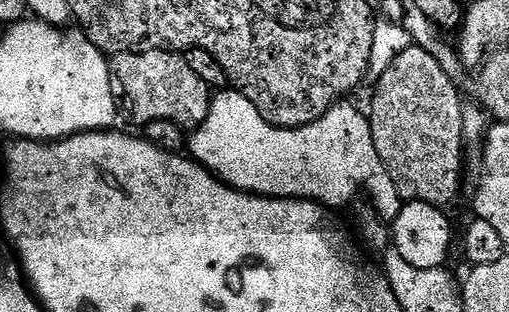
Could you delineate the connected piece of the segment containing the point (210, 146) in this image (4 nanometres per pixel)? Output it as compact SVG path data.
M221 91L216 94L209 102L209 114L207 119L203 119L203 123L192 130L191 136L187 141L187 149L193 160L199 162L201 166L209 170L210 173L216 173L226 185L232 185L235 189L243 189L247 193L256 193L262 197L295 197L307 201L316 201L326 207L332 205L345 205L361 188L365 188L369 192L372 208L381 214L386 222L391 223L399 215L402 207L401 196L395 187L395 183L391 179L391 175L387 171L387 167L383 167L383 163L379 159L379 151L375 151L375 143L371 135L371 127L369 126L370 118L365 117L353 105L345 105L349 103L338 103L332 105L327 111L327 115L320 117L315 123L304 125L298 129L276 129L271 123L267 123L263 119L263 115L259 115L259 111L255 107L255 103L251 103L251 99L247 99L243 94L236 91Z

